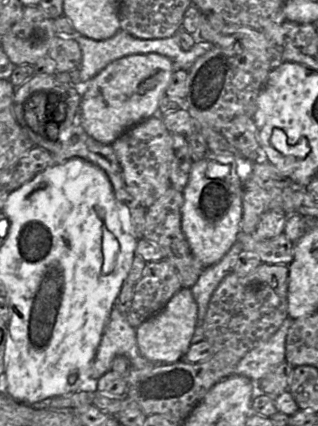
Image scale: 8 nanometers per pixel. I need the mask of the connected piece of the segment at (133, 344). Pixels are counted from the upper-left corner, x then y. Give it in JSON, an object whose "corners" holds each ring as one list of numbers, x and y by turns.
{"corners":[[114,306,112,308,110,317,109,317,109,319,106,323,100,344,97,348,94,360,92,362,92,368,91,368,91,378,92,379,98,380,99,377,103,376,109,370,112,370,111,369,112,362,113,362,114,358,118,355,126,356,131,362,132,368,131,368,131,371,130,371,130,375,127,378,128,387,130,387,130,385,135,385,136,382,139,380,139,378,142,375,145,375,146,373,148,373,154,367,154,365,164,365,164,364,153,364,152,362,148,361,141,354,139,347,138,347,138,343,137,343,136,329,137,328,132,327,130,325,130,323,128,322,127,314,122,313,116,306]]}

